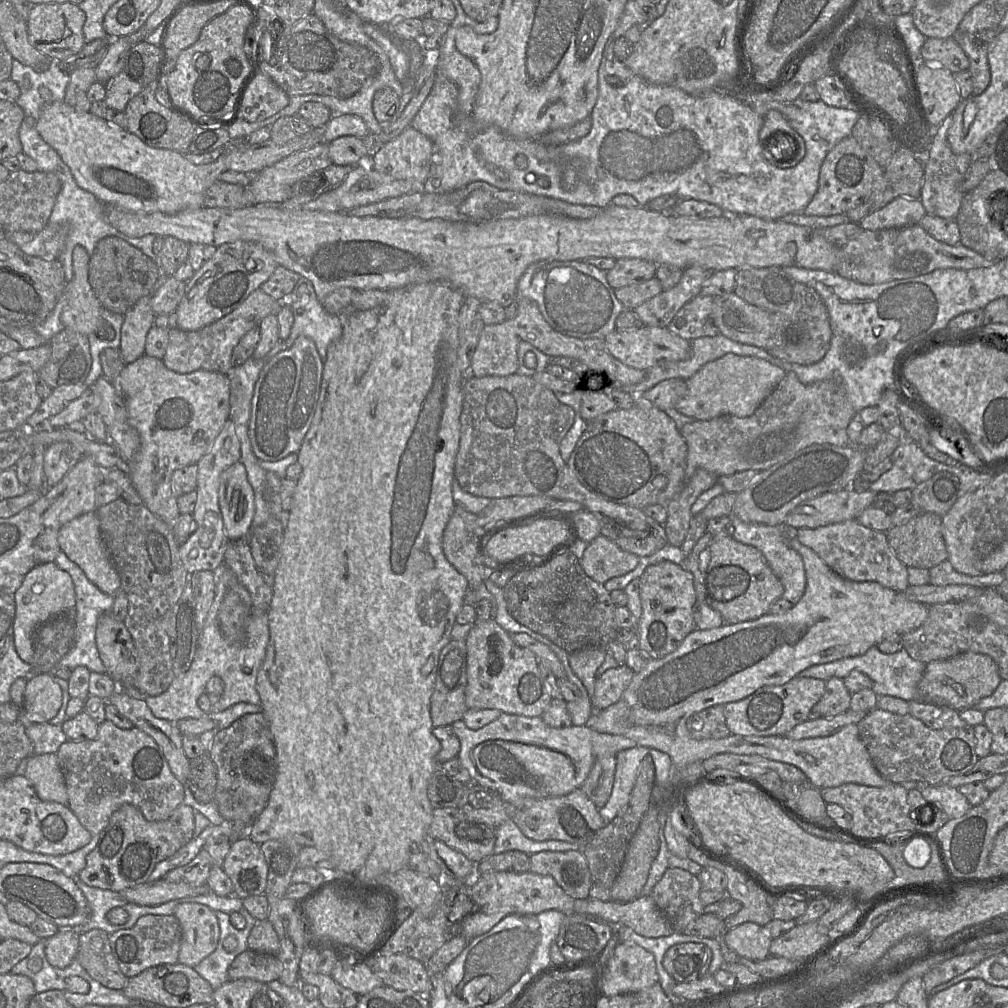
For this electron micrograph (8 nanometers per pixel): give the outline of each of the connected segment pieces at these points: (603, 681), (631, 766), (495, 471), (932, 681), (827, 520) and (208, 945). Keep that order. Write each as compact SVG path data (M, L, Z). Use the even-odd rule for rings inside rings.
M624 663L605 671L597 678L594 695L591 698L595 711L601 711L615 704L630 684L634 672Z
M639 745L617 753L612 792L607 803L599 809L606 825L629 803L641 762L649 754L648 747Z
M469 376L464 383L464 400L460 415L461 435L454 467L454 477L460 487L475 496L503 498L510 496L545 496L554 500L580 503L593 513L600 525L600 534L622 550L638 557L654 554L667 543L665 528L636 507L607 501L584 487L571 473L560 453L560 444L574 422L572 407L561 403L555 393L539 384L532 376Z
M964 652L945 660L927 663L918 688L923 702L963 711L974 707L981 699L992 695L1001 680L998 667L990 656Z
M846 488L839 491L827 492L813 499L806 500L796 506L785 518L784 524L795 529L817 528L845 520L857 519L861 513L874 504L876 493L871 489L855 491Z
M186 902L177 905L173 915L182 933L178 963L195 967L217 948L220 928L216 913L206 905Z

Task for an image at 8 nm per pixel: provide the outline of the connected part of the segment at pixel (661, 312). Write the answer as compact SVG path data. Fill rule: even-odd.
M689 266L683 270L679 283L637 306L633 311L642 325L668 327L677 312L700 294L702 286L713 271L700 266Z

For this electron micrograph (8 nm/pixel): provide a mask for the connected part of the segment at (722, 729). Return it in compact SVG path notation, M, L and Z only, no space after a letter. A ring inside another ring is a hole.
M714 705L693 714L687 720L687 729L694 739L719 739L731 735L724 714L725 705Z

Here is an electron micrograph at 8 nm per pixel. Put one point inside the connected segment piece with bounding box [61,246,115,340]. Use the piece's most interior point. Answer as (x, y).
(82, 313)

